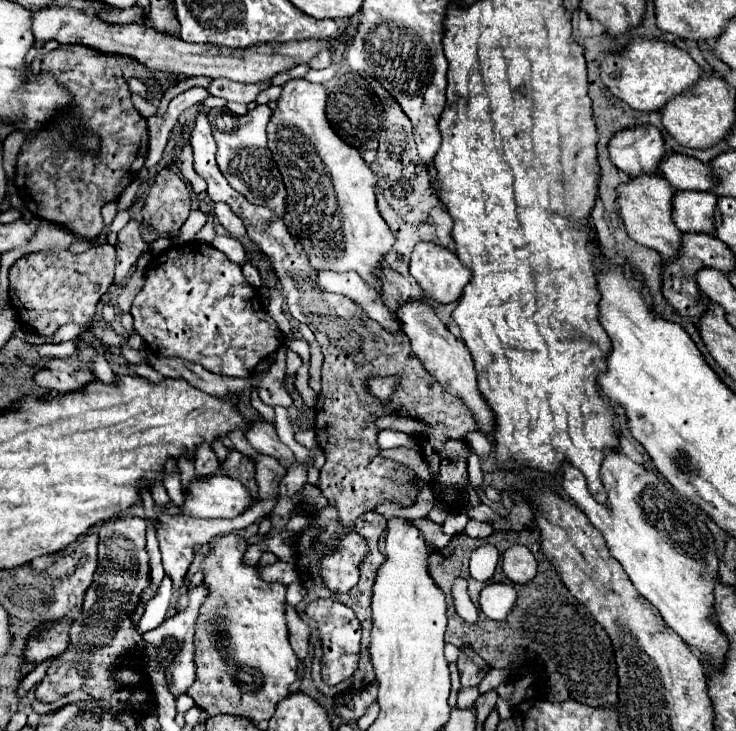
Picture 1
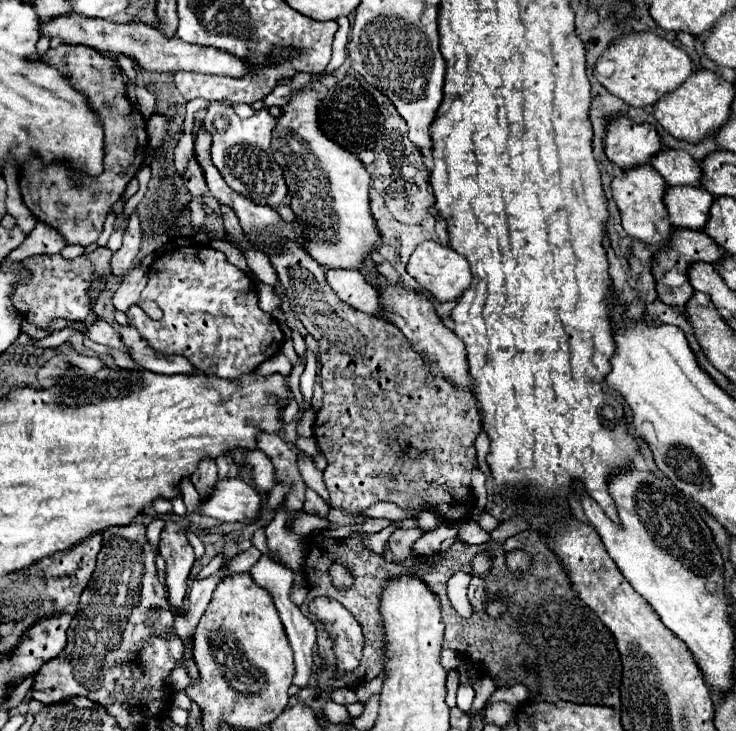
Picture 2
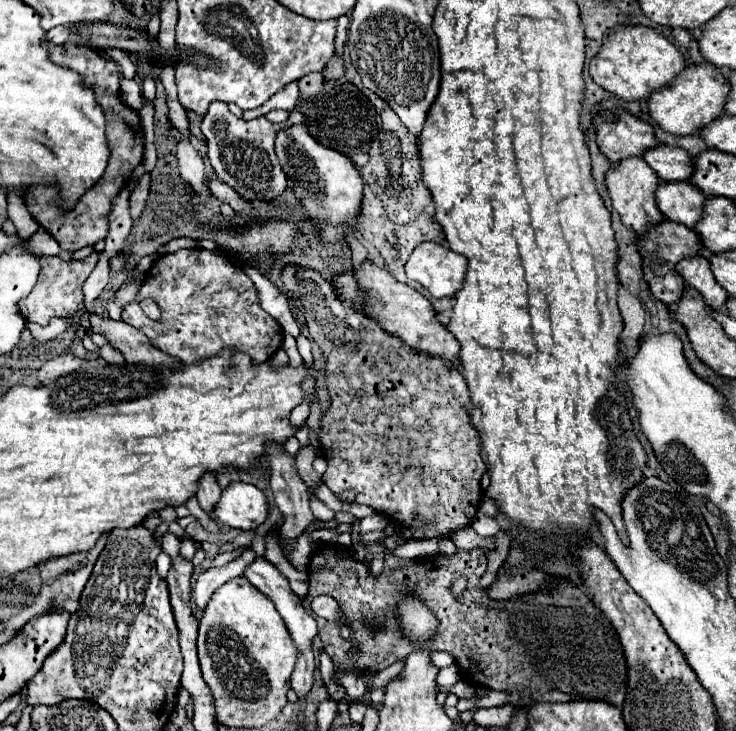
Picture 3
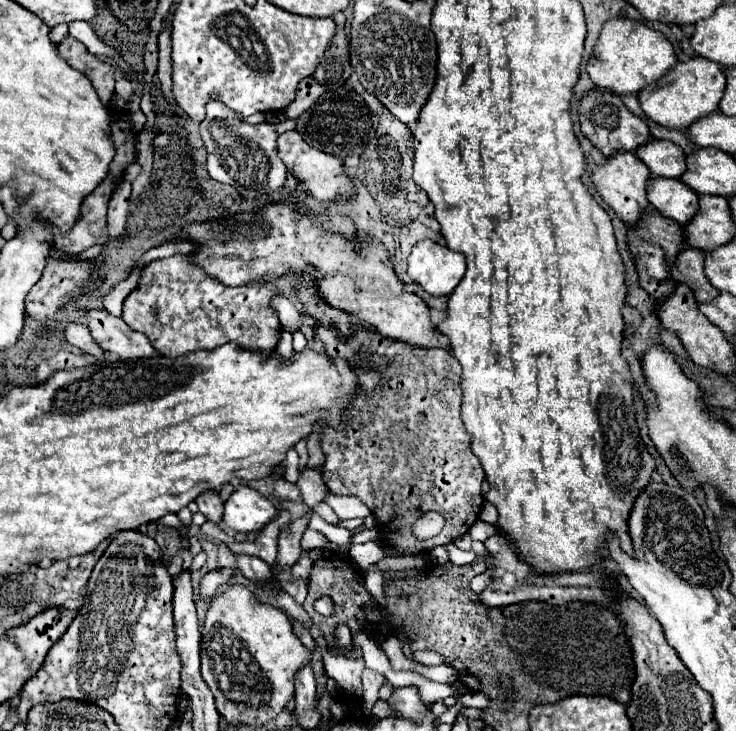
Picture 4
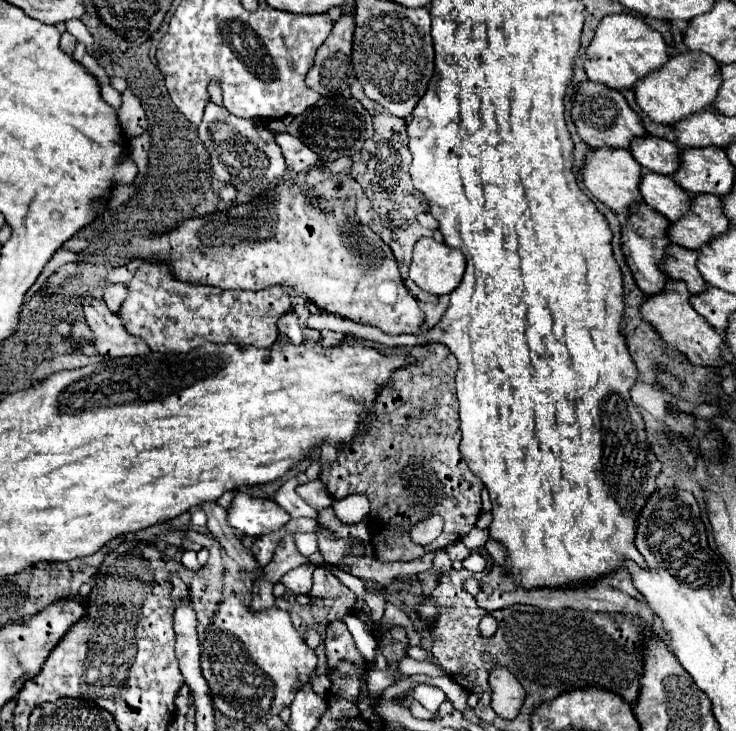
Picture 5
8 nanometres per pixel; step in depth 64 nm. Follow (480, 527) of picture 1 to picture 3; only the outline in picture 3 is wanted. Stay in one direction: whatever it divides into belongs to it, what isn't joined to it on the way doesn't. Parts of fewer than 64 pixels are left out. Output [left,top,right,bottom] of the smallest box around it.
[450,526,494,550]

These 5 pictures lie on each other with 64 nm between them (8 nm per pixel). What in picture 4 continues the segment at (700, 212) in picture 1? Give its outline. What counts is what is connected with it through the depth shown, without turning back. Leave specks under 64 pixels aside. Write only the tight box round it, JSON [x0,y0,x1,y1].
[648,176,698,224]

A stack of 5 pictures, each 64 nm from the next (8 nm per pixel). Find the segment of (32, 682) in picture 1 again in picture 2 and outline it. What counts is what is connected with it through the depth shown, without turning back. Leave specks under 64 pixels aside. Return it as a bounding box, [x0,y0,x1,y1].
[8,676,34,708]

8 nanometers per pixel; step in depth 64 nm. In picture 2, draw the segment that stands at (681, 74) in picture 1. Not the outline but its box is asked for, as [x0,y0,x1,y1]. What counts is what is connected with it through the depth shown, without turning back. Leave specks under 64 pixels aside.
[594,32,696,108]

